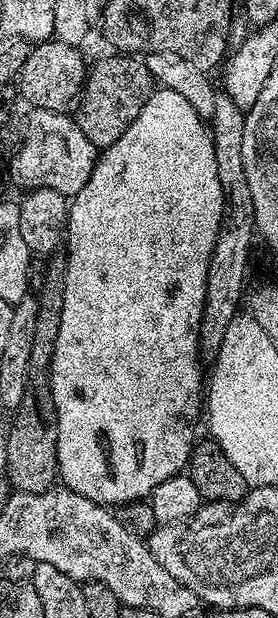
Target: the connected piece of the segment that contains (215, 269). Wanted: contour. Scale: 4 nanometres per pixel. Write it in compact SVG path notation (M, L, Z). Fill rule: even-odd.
M216 92L209 128L217 159L217 179L221 179L223 188L224 206L221 227L217 231L217 243L209 259L205 283L205 307L199 324L199 355L207 363L214 362L218 357L221 339L225 339L229 323L240 312L241 302L245 297L243 280L247 277L247 264L251 261L251 240L256 240L257 237L253 195L249 195L249 183L245 183L245 162L241 160L241 142L245 136L244 110L239 109L237 103L233 103L233 99L226 93Z

